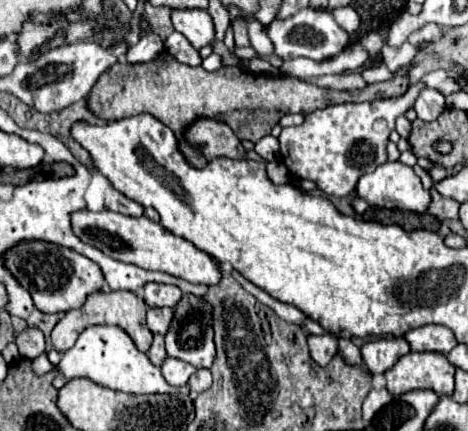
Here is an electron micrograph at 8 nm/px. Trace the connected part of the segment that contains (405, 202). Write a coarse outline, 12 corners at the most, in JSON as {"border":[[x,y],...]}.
{"border":[[401,161],[357,183],[373,207],[423,213],[429,191]]}

